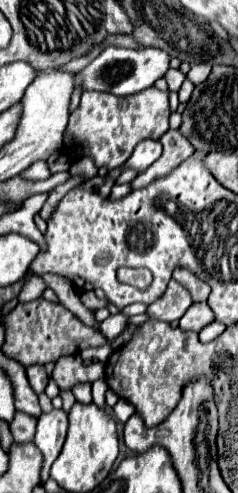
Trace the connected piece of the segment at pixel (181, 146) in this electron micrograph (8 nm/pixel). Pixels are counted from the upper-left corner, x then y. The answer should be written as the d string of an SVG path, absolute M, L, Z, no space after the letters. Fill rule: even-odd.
M168 130L162 138L162 156L148 168L144 170L142 174L138 174L136 180L132 180L132 190L138 190L138 188L144 188L148 186L152 180L164 176L164 174L170 174L180 162L184 162L188 156L194 154L194 148L190 144L190 140L186 136L182 136L178 130Z

